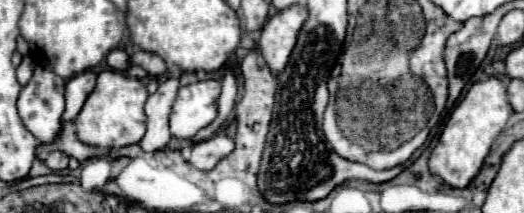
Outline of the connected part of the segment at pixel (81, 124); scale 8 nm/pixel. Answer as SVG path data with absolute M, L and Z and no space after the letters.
M123 71L99 73L97 87L87 97L81 113L75 117L79 141L93 147L127 147L139 143L145 133L145 101L147 89L141 79L133 79Z

